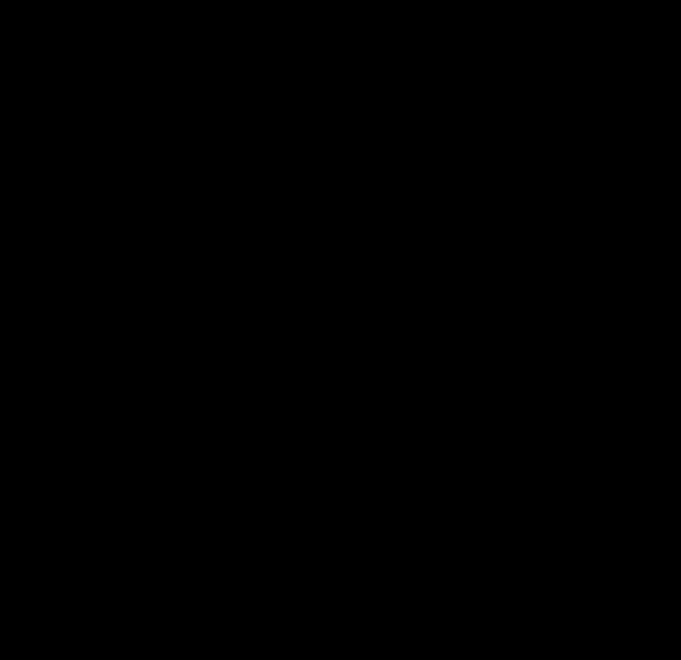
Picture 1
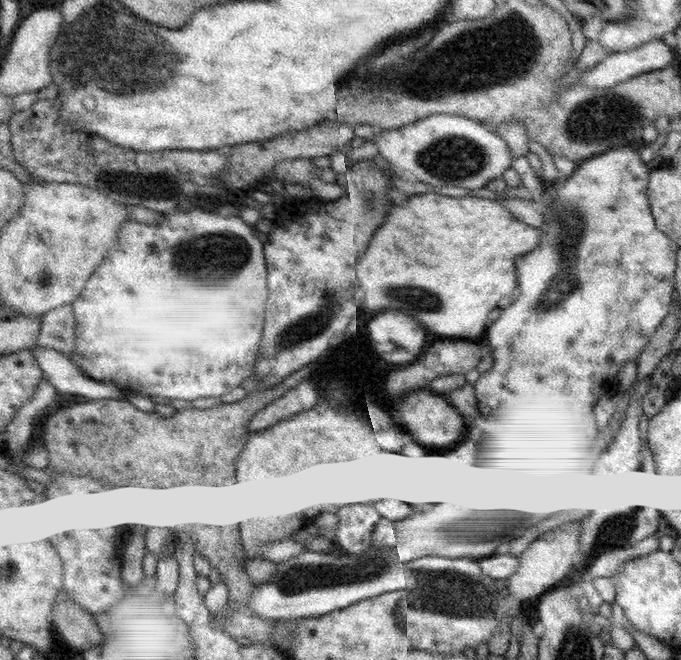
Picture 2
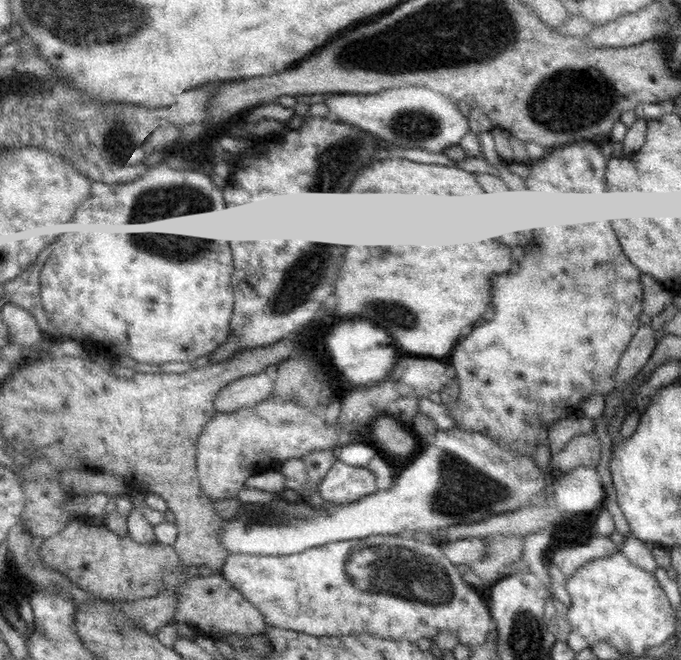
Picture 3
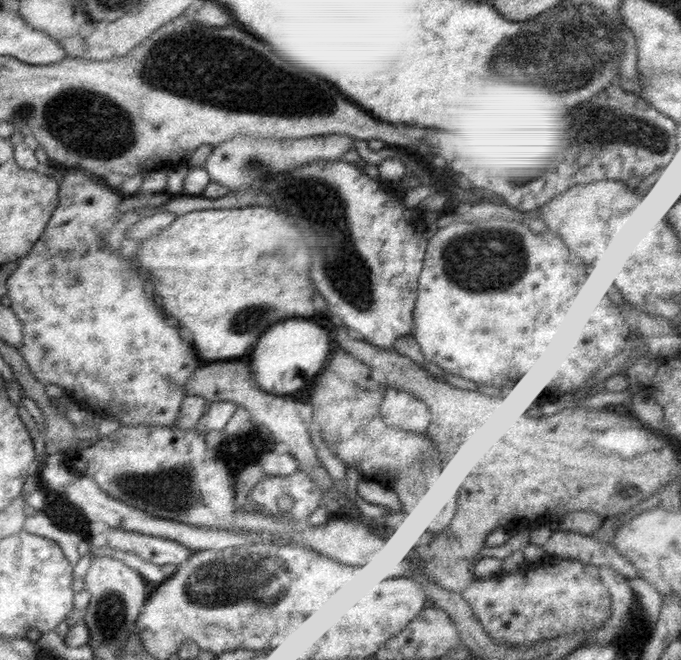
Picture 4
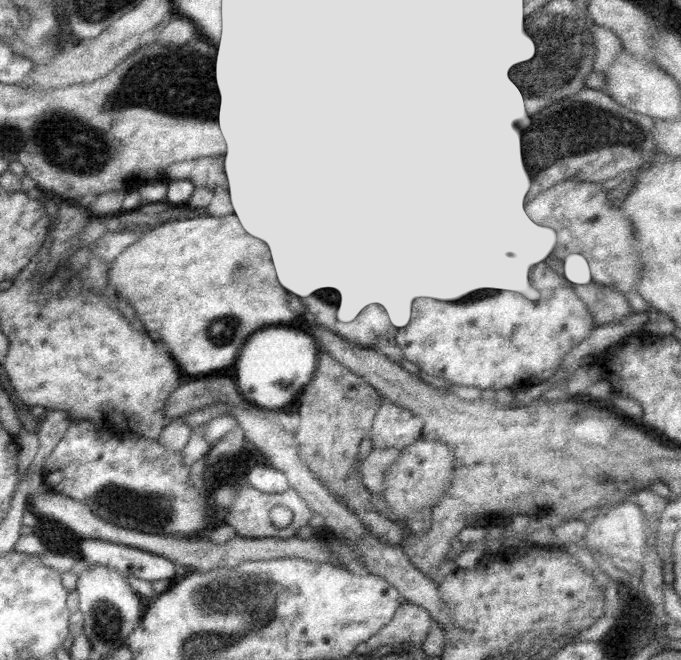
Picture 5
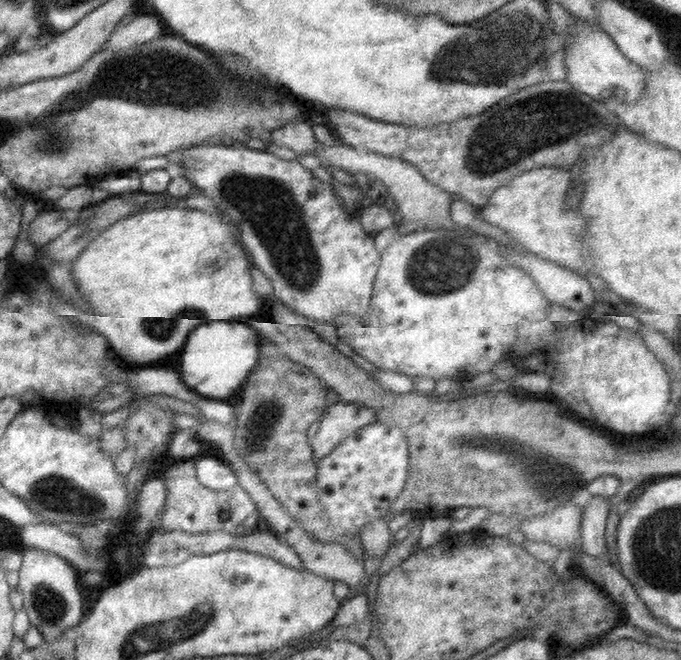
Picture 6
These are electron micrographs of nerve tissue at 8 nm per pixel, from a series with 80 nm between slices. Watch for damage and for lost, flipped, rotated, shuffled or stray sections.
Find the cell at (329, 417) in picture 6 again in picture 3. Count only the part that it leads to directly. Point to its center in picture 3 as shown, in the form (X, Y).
(248, 392)

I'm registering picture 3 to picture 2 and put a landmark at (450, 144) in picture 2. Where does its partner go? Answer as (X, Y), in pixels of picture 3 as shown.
(415, 113)

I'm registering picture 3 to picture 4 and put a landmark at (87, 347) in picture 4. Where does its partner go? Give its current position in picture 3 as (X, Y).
(564, 357)

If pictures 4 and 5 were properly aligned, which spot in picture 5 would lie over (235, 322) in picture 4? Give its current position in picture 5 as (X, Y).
(220, 333)

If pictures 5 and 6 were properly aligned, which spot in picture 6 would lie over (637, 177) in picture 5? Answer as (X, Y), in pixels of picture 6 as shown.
(610, 169)

